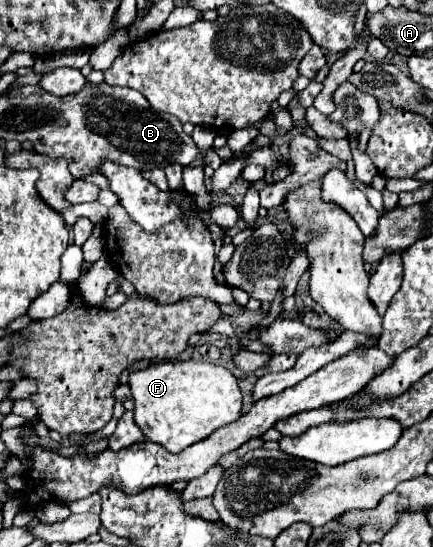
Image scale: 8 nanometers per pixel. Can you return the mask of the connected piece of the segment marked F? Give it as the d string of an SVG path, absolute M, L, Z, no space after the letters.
M198 353L189 360L152 362L148 368L132 372L128 384L136 402L136 424L148 440L162 444L168 452L182 452L242 416L244 398L236 376L224 366L205 362Z

